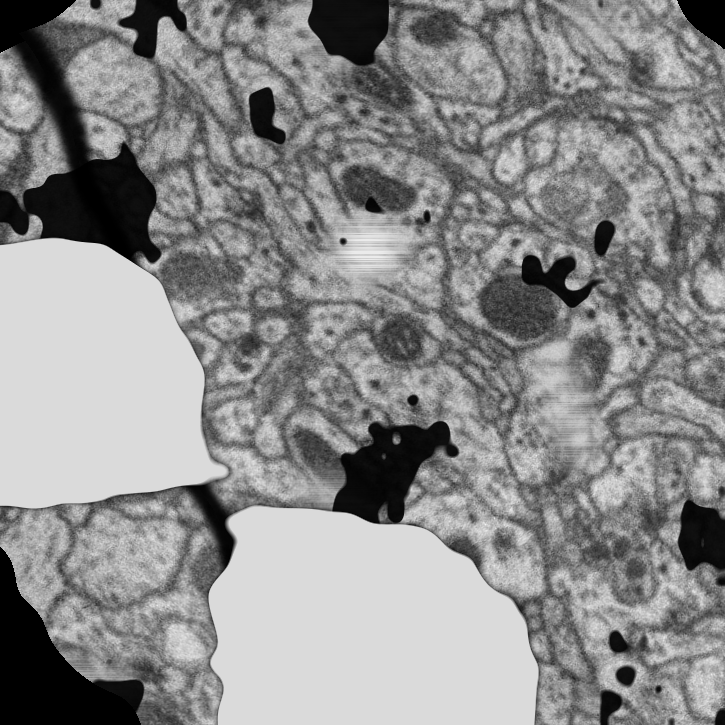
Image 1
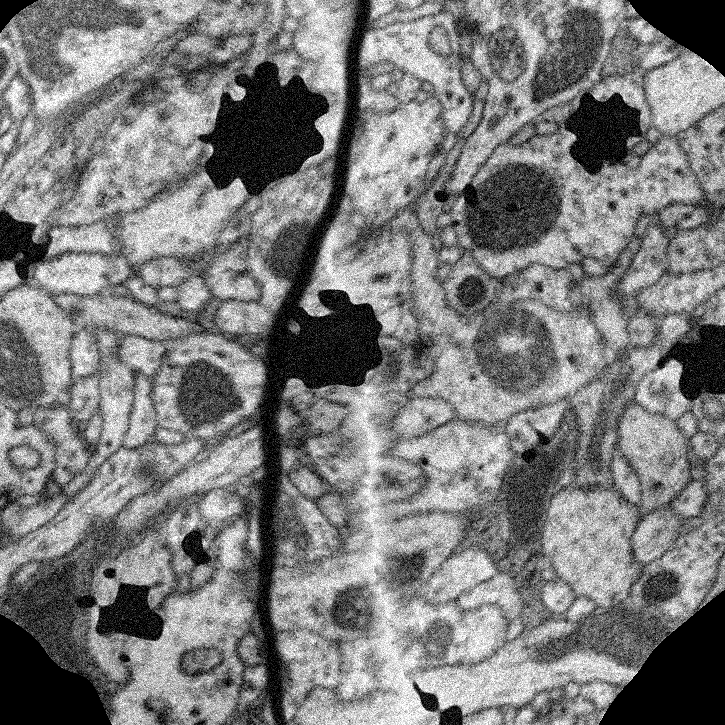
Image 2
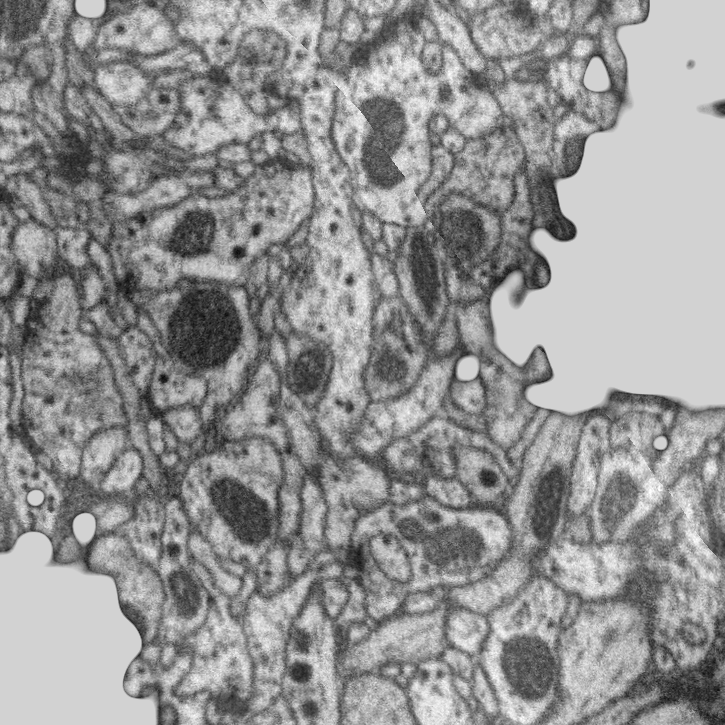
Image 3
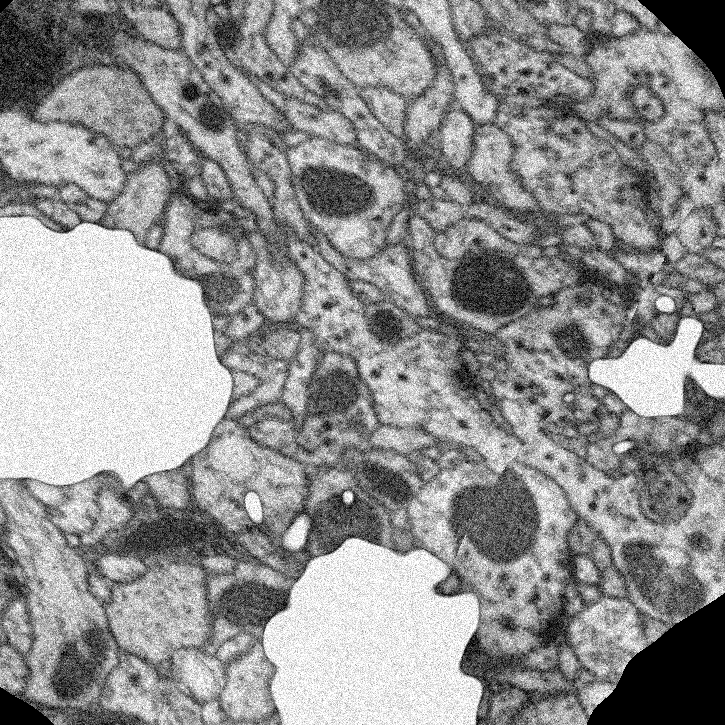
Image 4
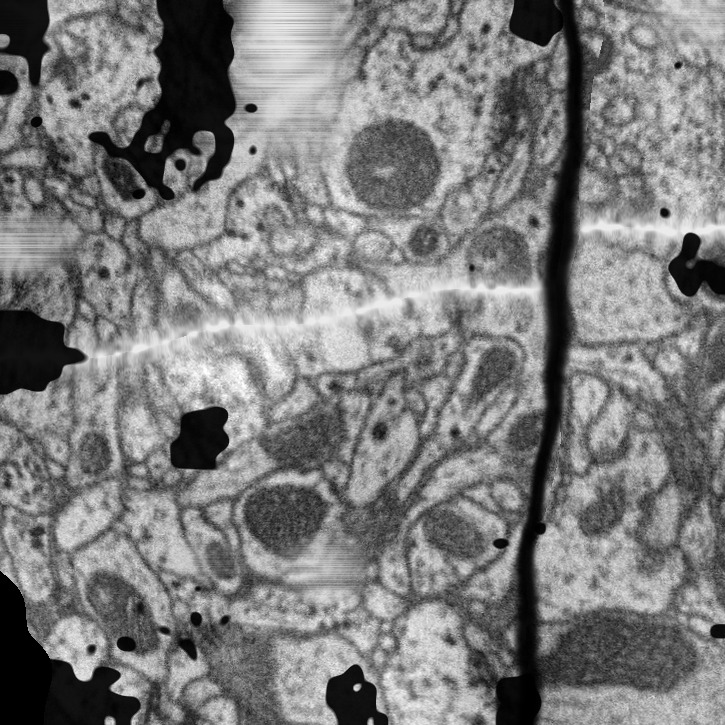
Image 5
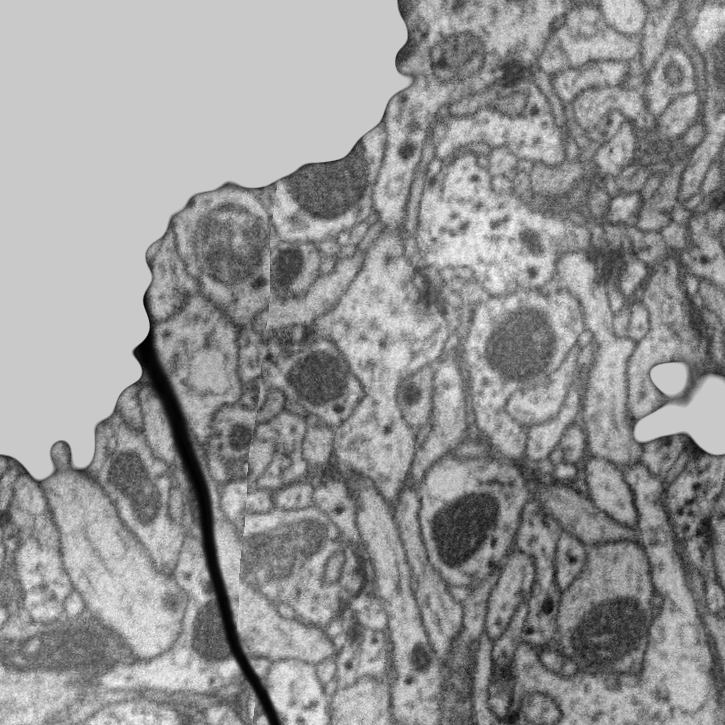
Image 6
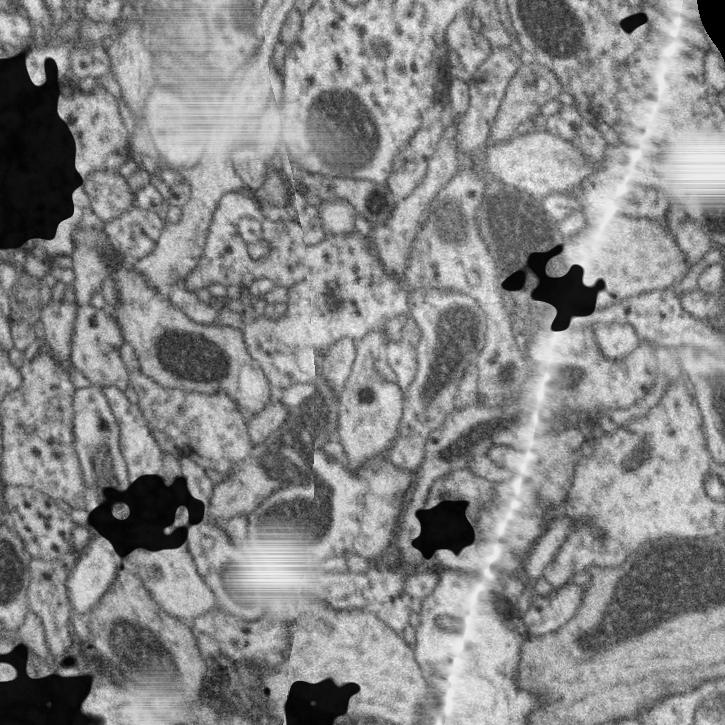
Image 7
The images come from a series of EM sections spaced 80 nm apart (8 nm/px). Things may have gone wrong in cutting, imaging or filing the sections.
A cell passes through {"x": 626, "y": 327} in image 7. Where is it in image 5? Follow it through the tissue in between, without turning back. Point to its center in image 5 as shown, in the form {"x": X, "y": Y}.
{"x": 586, "y": 393}

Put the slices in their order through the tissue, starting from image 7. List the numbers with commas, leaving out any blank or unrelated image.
7, 5, 2, 6, 4, 3, 1

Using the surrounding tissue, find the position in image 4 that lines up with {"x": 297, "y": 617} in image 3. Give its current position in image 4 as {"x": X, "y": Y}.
{"x": 230, "y": 133}

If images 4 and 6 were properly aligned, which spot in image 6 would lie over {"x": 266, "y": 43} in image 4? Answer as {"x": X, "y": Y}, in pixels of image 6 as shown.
{"x": 518, "y": 676}

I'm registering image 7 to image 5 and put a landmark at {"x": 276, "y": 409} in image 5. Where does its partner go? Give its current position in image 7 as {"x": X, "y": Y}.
{"x": 258, "y": 426}

